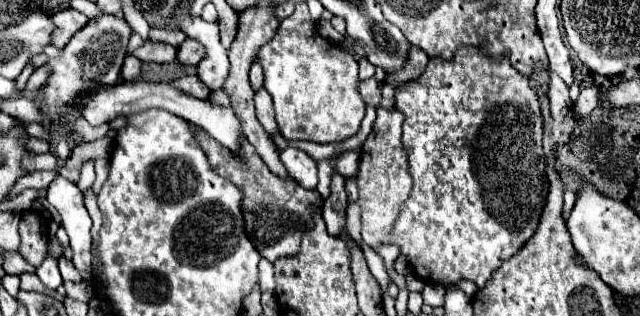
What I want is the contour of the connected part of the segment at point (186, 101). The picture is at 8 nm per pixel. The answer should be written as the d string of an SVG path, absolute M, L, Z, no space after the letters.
M123 82L123 84L117 84L117 86L107 86L107 88L101 88L95 94L91 94L87 100L79 102L79 108L81 108L83 118L91 126L101 126L101 124L113 120L115 116L127 116L127 114L143 112L147 108L163 108L163 110L169 110L175 116L181 116L181 118L189 120L197 128L205 130L219 144L223 144L225 148L229 148L231 154L239 156L243 130L241 130L241 120L235 116L235 112L231 108L217 106L217 104L213 104L209 100L193 98L193 96L185 94L183 90L175 88L169 82L157 82L157 84L155 82Z

